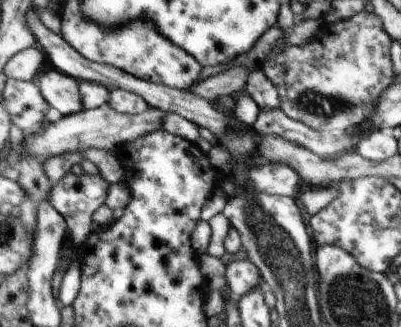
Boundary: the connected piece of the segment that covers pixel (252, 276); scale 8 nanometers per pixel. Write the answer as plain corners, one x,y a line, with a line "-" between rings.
228,260
225,271
226,281
233,298
241,298
254,288
261,286
261,275
257,267
249,260

